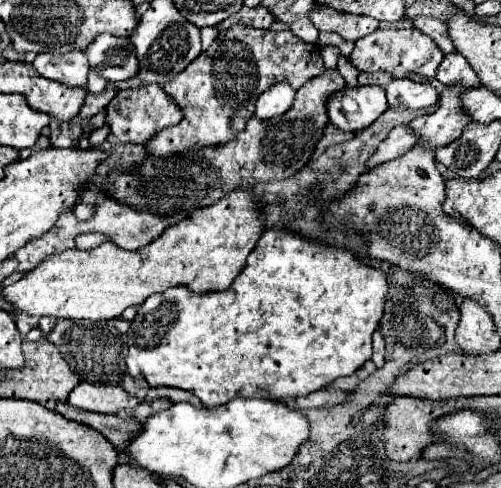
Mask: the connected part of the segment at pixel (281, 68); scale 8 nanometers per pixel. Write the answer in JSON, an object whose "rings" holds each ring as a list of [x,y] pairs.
{"rings":[[[233,25],[219,31],[217,39],[205,51],[205,57],[195,59],[179,75],[163,87],[183,111],[183,121],[175,127],[159,131],[149,143],[147,151],[153,155],[173,155],[195,147],[219,145],[235,139],[245,129],[247,119],[255,111],[257,97],[279,81],[291,83],[299,89],[307,79],[325,71],[319,45],[307,45],[295,39],[291,31],[253,29],[245,25]]]}

